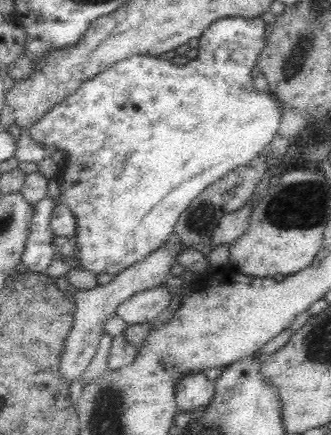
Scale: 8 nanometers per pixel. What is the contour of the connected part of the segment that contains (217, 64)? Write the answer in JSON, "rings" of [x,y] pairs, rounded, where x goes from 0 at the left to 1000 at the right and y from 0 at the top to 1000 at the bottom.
{"rings":[[[668,39],[640,55],[625,57],[622,67],[604,78],[598,126],[559,149],[526,149],[514,138],[489,138],[480,129],[393,129],[369,140],[353,140],[326,159],[257,186],[248,200],[199,223],[163,251],[139,260],[124,278],[88,294],[94,320],[109,329],[136,336],[160,336],[166,345],[193,345],[205,354],[205,366],[190,384],[175,389],[184,425],[178,462],[196,467],[230,497],[233,536],[221,547],[230,549],[230,593],[224,611],[260,623],[293,628],[323,628],[356,632],[411,600],[447,591],[459,577],[489,568],[520,536],[529,536],[529,515],[541,497],[586,462],[628,425],[659,416],[707,395],[716,386],[752,379],[773,361],[792,356],[828,310],[843,297],[855,264],[855,248],[807,209],[789,214],[767,202],[761,182],[761,159],[776,145],[776,131],[801,106],[804,51],[789,39]]]}

